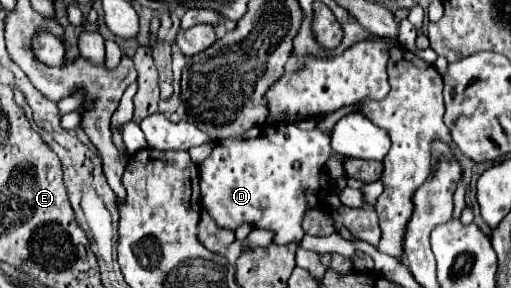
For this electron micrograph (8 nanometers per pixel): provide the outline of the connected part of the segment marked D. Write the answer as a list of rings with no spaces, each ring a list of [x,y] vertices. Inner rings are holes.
[[[262,124],[250,128],[246,134],[238,138],[228,138],[216,144],[212,154],[200,162],[200,204],[206,208],[210,218],[224,230],[236,230],[242,224],[248,224],[252,230],[262,228],[274,232],[274,244],[300,244],[304,238],[302,220],[306,210],[314,208],[308,200],[308,194],[314,192],[330,192],[330,176],[324,168],[326,160],[332,154],[330,148],[332,132],[322,132],[318,126],[314,130],[300,130],[294,124]],[[300,160],[302,168],[294,170],[294,162]]]

